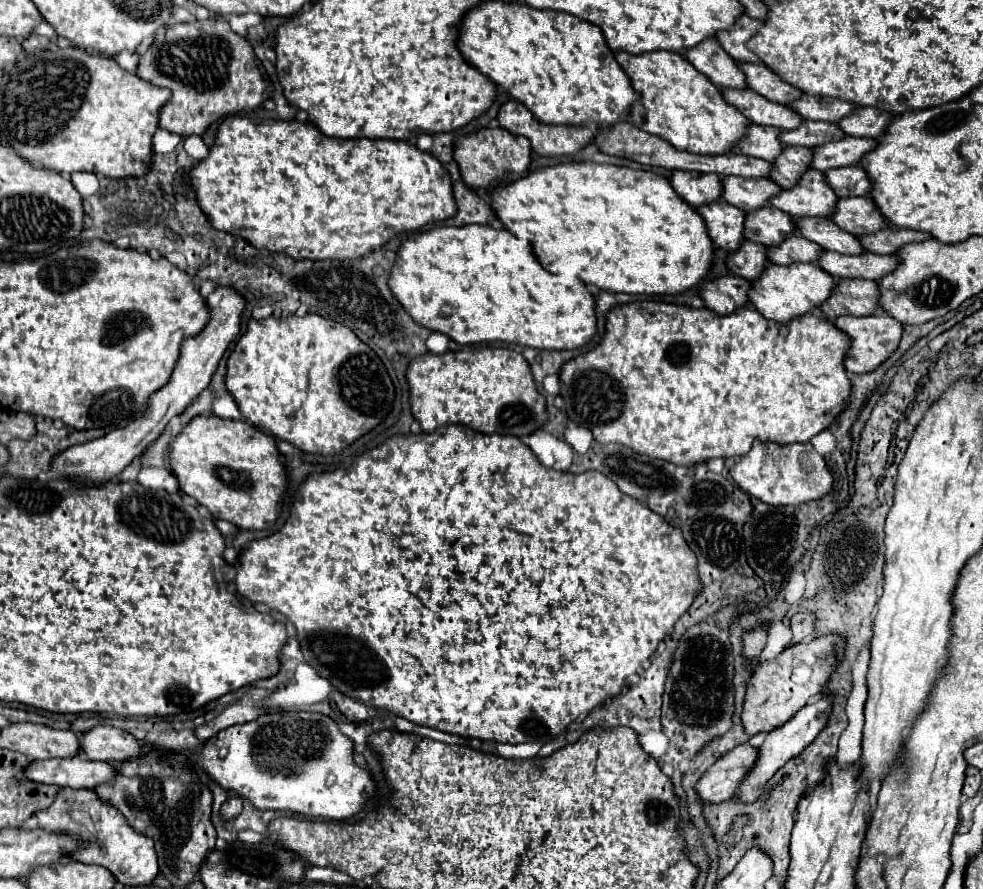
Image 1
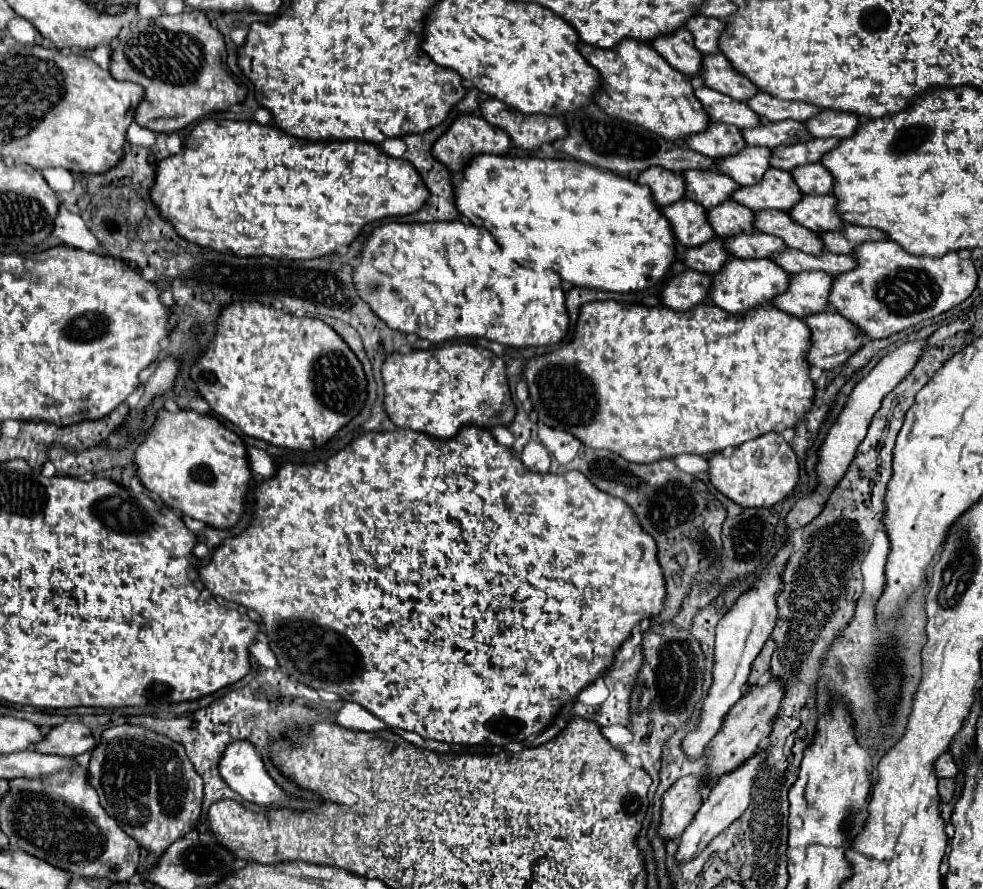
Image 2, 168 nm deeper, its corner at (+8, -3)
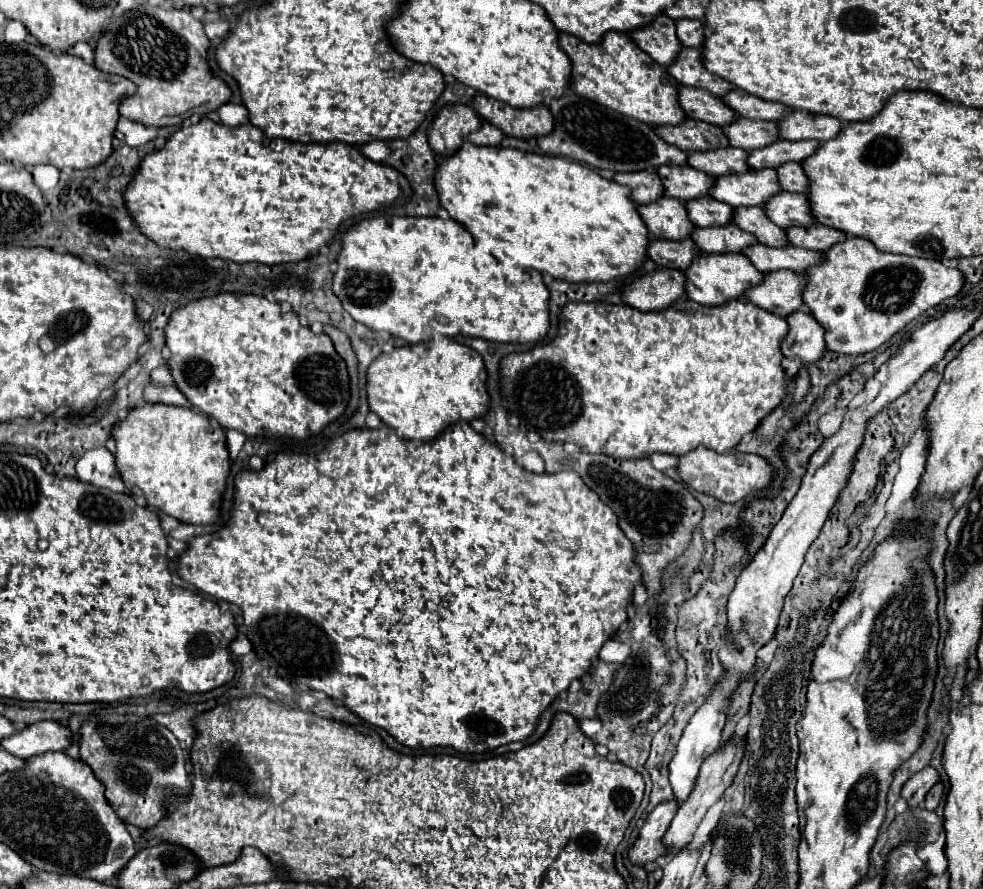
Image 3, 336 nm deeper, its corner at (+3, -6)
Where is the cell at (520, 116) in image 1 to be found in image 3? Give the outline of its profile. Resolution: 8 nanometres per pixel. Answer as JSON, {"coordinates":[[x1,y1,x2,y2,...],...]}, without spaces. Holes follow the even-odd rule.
{"coordinates":[[477,95,473,109,509,137,533,139,549,135,553,131,553,115,545,105,533,109,515,109,487,95]]}

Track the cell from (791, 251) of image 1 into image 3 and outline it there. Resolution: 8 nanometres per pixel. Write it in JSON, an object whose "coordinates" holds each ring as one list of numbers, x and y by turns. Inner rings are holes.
{"coordinates":[[733,223,721,227,709,227,709,229,697,227,691,239,697,243,697,247,703,253,741,253,743,249,759,243,757,237,745,233]]}

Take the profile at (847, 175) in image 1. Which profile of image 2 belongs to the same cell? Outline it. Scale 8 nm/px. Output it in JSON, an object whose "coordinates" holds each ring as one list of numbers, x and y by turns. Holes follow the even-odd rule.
{"coordinates":[[802,164,790,170,802,194,832,194,834,178,822,164]]}

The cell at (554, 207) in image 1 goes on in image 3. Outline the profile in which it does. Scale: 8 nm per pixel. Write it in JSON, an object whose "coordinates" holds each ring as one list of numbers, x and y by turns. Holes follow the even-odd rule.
{"coordinates":[[465,143,453,157,447,157,443,163,439,161,435,183,443,209,447,209,451,219,469,229,475,247,491,253,505,271,546,273,573,283,605,283,629,279,647,259,649,229,637,211,631,189,571,159]]}

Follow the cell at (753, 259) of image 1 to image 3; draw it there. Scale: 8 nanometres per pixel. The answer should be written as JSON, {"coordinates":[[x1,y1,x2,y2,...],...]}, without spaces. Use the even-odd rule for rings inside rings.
{"coordinates":[[651,241,649,245,649,257,659,267,685,271,699,255,701,249,697,249,693,241]]}

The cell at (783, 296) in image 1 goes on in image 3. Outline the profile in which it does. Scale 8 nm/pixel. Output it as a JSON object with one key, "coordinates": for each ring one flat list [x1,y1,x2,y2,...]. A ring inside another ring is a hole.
{"coordinates":[[721,253,721,255,703,255,693,261,693,265,685,271,687,275,687,295,689,299,705,305,705,307,715,307,715,305,725,305,733,299,741,299,745,291,749,291,753,285,761,285,763,273,743,255,743,253]]}

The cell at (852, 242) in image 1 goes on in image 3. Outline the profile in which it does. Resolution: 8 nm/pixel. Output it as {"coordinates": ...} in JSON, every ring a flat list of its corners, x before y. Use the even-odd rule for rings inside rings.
{"coordinates":[[735,209,733,211,733,223,737,227,741,227,747,233,753,233,761,243,769,245,769,247,785,247,789,245,789,239,785,237,785,229,773,225,773,221,769,221,765,209]]}

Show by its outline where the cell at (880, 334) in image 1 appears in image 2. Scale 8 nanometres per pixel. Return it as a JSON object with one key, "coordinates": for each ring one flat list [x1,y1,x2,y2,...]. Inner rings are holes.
{"coordinates":[[818,312,802,318,806,326,810,328,810,348,808,348,808,364,818,366,822,370,832,370,844,364,862,344,864,344,864,334,856,334,856,328,852,328,852,322,846,318,840,318,836,312]]}

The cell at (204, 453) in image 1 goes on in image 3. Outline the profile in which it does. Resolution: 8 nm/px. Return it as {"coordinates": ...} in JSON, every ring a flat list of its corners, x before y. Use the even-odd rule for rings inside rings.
{"coordinates":[[143,405,133,409,121,425,113,427,113,439,117,443,115,459,117,469,121,473,123,483,129,491,137,497,145,497,147,505,157,507,165,515,171,515,183,523,191,525,213,525,221,517,221,503,223,493,227,489,227,477,231,473,231,459,227,449,225,431,211,423,205,413,187,407,173,407,173,405]]}

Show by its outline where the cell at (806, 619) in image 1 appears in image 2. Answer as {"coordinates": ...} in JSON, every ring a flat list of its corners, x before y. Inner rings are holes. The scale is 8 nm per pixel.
{"coordinates":[[772,638,764,644,762,652,758,654,756,662,752,664,752,672,750,672,750,678,748,678,748,684,750,686,756,686,756,684,764,684,768,680,768,666,770,666,770,658,772,658,772,652,774,652,774,642]]}

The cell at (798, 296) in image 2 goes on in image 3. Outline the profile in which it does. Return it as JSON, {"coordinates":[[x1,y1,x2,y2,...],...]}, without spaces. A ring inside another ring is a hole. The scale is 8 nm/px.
{"coordinates":[[773,271,765,273,765,281,745,293,745,297,761,309,767,309,779,317,789,317,789,313,803,307,801,291,805,291,807,277,793,271]]}

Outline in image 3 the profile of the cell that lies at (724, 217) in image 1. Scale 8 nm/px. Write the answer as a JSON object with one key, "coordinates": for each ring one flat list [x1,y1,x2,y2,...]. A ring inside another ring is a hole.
{"coordinates":[[661,197,651,205,639,207,641,217,649,229,649,235,655,239,683,241,689,239,695,225,689,221,685,203,673,197]]}

